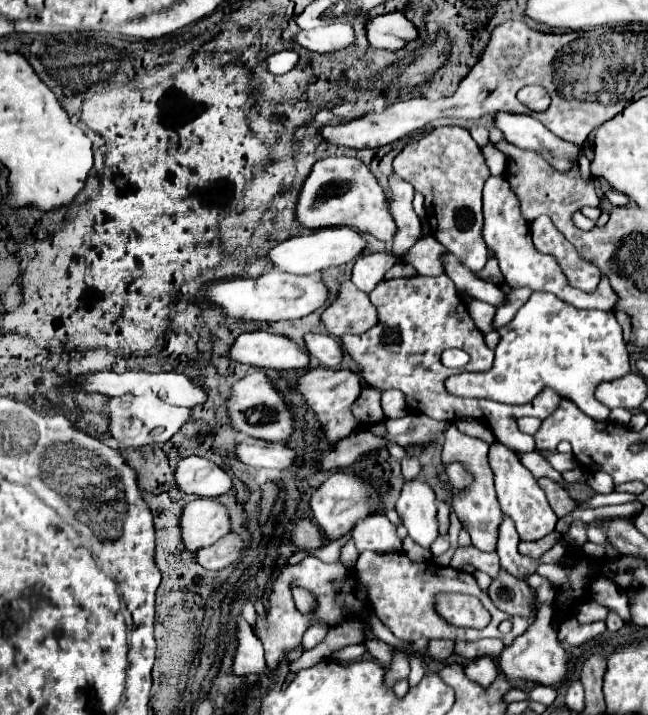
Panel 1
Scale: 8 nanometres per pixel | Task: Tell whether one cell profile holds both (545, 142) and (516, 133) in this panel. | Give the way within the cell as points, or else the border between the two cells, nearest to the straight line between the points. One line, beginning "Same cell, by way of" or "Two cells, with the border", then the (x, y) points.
Same cell, by way of (532, 129)

